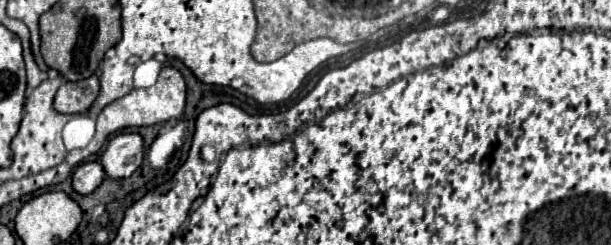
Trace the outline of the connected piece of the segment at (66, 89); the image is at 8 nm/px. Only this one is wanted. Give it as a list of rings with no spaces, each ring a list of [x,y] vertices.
[[[96,74],[78,82],[62,82],[54,98],[54,110],[62,114],[84,114],[98,96],[98,90],[100,84]]]

